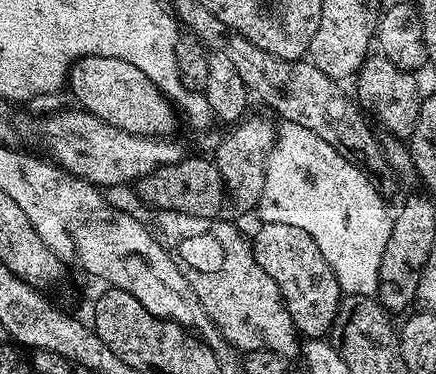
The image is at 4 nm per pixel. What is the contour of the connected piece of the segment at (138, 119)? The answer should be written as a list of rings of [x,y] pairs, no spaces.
[[[87,55],[76,60],[72,64],[72,70],[68,73],[67,90],[72,90],[72,95],[77,99],[79,106],[91,115],[96,115],[102,121],[122,129],[126,133],[135,135],[162,135],[172,137],[176,132],[176,119],[178,111],[172,100],[165,95],[138,69],[138,65],[130,65],[130,61],[118,61],[118,57],[98,57],[97,55]]]

